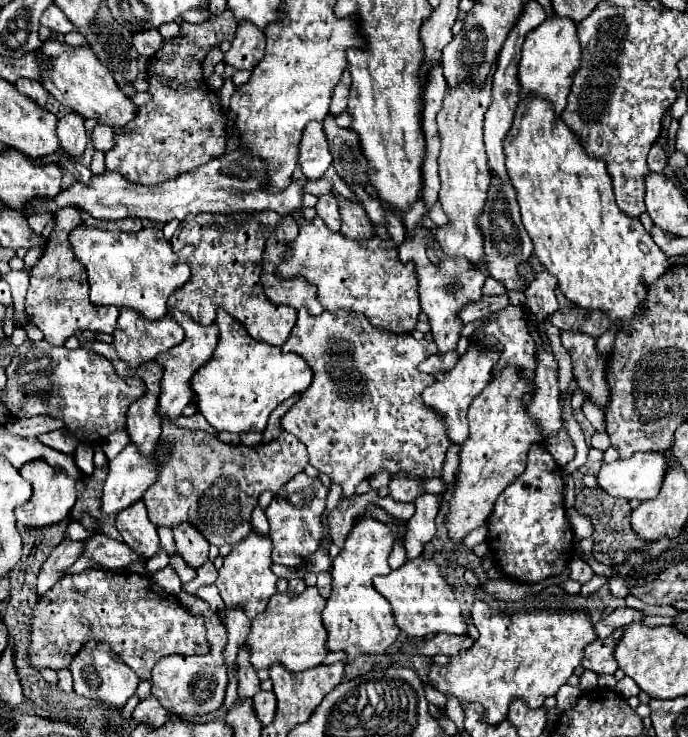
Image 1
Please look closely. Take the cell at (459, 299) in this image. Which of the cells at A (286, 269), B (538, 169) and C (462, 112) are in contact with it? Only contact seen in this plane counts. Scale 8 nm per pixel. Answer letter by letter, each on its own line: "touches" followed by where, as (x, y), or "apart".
A: touches (416, 274)
B: apart
C: touches (448, 255)

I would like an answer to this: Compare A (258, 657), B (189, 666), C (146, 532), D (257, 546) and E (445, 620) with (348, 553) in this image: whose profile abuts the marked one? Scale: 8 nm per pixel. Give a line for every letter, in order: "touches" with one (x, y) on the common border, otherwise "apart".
A: touches (324, 627)
B: apart
C: apart
D: apart
E: touches (385, 598)

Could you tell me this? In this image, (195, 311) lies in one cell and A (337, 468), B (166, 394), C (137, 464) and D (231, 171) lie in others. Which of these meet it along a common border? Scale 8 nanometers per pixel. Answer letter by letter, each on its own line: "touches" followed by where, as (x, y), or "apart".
A: touches (289, 334)
B: touches (189, 317)
C: apart
D: touches (202, 214)

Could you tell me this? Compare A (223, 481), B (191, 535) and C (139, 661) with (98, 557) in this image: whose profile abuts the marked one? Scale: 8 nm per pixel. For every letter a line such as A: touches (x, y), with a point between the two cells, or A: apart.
A: apart
B: apart
C: touches (80, 571)

